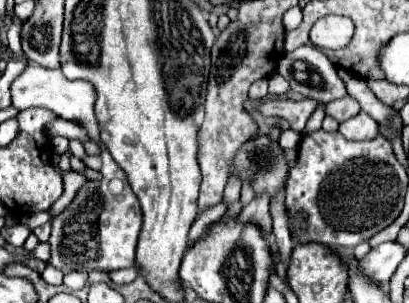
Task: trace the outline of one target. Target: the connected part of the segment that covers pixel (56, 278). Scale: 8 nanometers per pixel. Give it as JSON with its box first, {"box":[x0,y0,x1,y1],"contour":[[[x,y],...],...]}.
{"box":[41,265,64,285],"contour":[[[51,265],[46,266],[41,276],[48,284],[61,285],[63,283],[64,274]]]}

